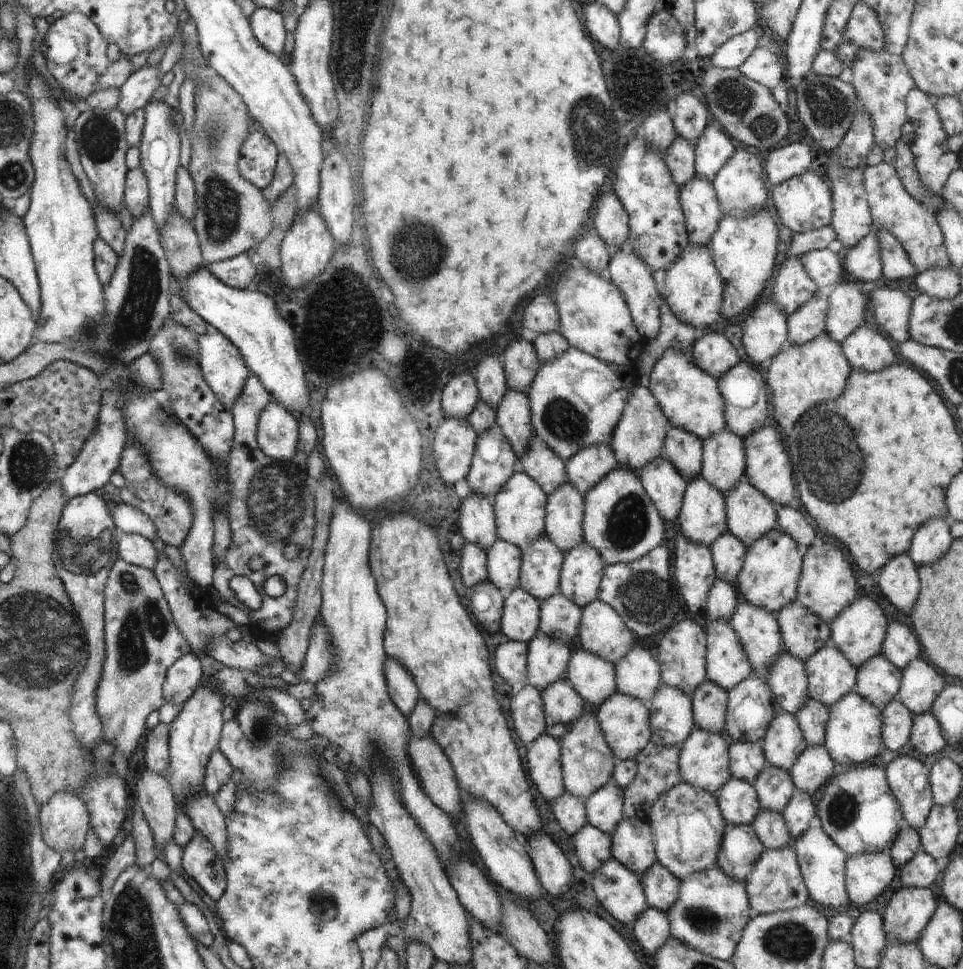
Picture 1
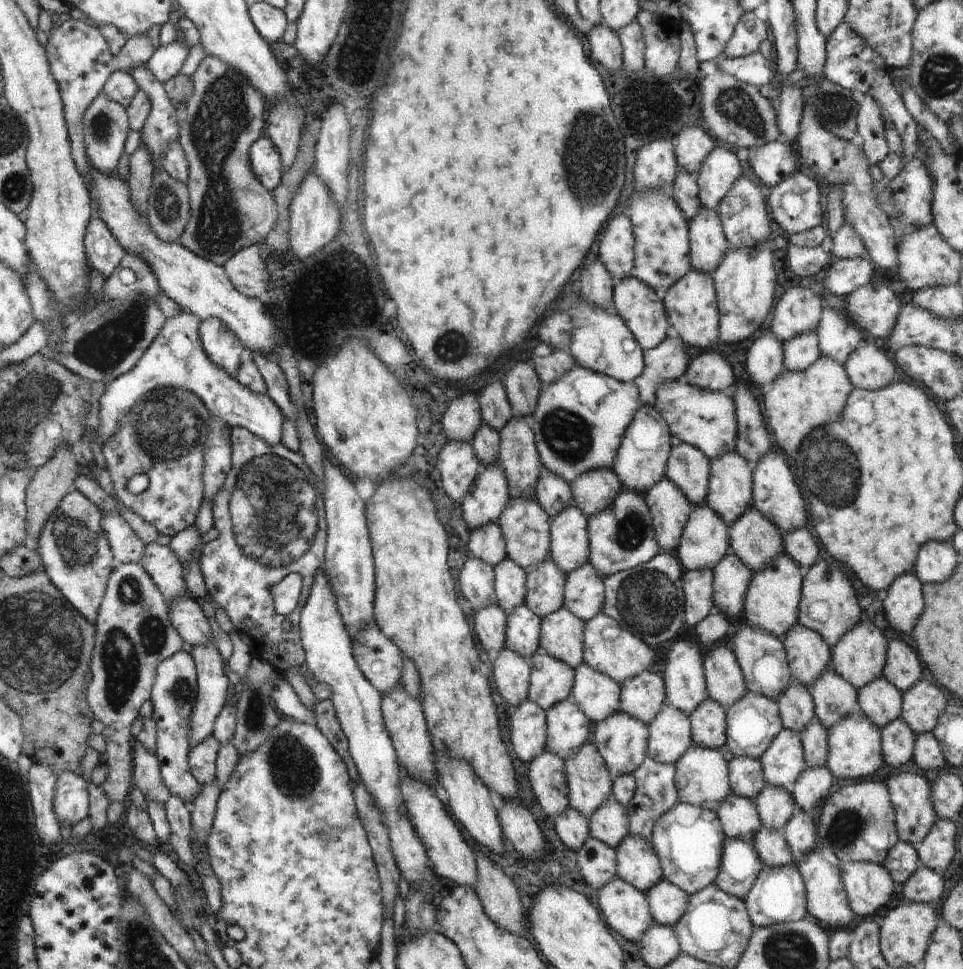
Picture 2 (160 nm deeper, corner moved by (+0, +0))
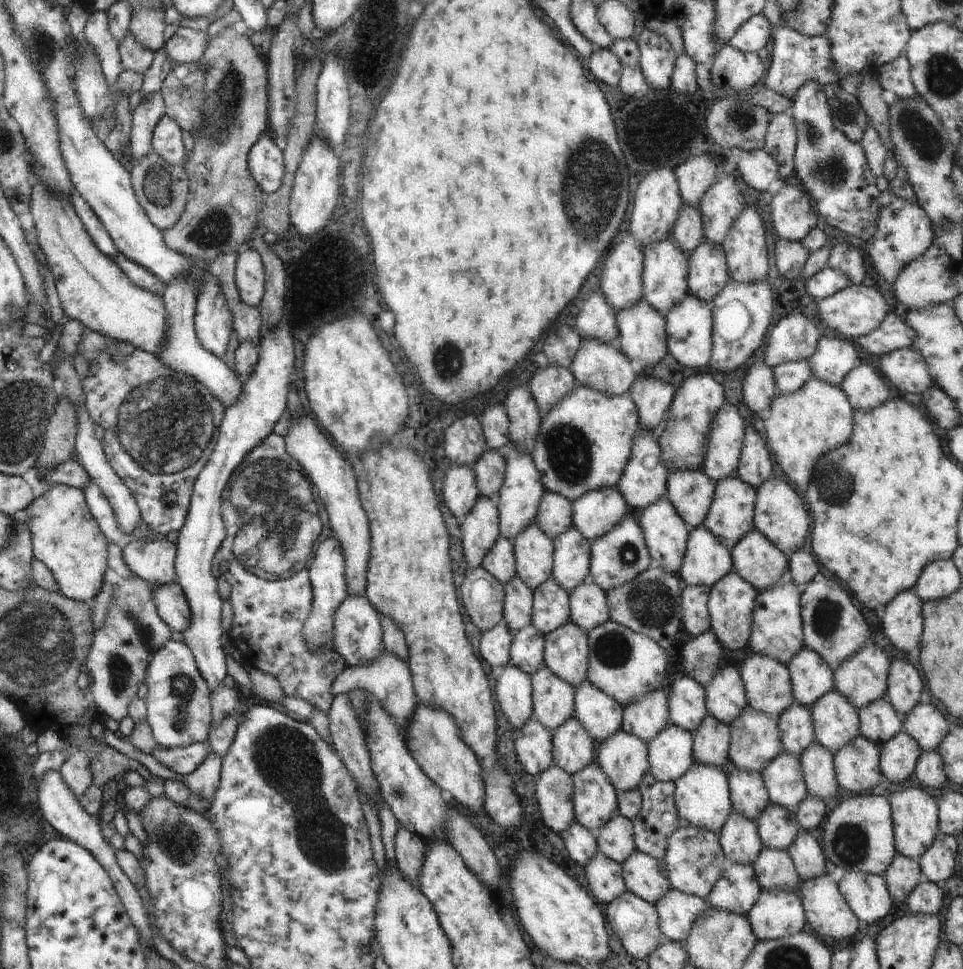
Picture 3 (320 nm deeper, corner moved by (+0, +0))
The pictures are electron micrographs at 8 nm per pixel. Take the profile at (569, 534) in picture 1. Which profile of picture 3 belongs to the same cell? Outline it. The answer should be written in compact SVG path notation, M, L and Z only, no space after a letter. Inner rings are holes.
M571 526L553 540L552 580L567 594L588 576L590 543Z

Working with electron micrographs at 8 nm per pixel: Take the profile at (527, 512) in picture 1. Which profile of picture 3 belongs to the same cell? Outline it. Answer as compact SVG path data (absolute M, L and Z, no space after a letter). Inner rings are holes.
M535 522L511 541L516 576L529 590L537 589L552 576L552 543Z

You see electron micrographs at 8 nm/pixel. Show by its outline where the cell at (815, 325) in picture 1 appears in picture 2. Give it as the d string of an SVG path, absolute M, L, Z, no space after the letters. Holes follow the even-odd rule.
M803 333L782 344L782 363L785 371L804 371L820 356L818 338L813 333Z

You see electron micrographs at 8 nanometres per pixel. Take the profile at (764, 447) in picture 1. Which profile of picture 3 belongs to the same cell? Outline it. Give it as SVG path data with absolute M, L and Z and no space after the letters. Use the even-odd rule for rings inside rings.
M771 474L755 489L752 526L785 556L801 549L809 532L809 514L804 499L787 482Z

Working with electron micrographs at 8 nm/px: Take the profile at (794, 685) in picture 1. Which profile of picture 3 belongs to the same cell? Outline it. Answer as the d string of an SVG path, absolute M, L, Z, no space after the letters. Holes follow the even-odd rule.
M791 704L776 718L776 725L780 732L781 752L793 755L797 760L814 742L810 712L804 706Z

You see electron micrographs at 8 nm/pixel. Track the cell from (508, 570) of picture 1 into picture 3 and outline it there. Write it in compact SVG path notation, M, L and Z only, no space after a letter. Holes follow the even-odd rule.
M517 576L502 584L503 620L511 634L531 625L532 590Z

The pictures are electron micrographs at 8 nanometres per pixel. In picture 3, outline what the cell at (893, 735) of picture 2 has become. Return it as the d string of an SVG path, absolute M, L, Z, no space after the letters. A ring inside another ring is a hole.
M899 732L887 742L878 745L878 765L881 776L887 782L899 784L911 776L922 753L918 744L907 733Z

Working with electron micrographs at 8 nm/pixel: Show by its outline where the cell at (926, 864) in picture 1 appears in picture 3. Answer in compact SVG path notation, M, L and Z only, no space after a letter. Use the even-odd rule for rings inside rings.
M926 881L913 887L905 904L913 914L937 915L943 906L943 895L941 886Z

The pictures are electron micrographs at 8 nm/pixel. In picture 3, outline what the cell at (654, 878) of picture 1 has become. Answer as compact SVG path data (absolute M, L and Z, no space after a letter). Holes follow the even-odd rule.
M670 888L653 904L663 938L683 944L695 917L704 911L705 900Z

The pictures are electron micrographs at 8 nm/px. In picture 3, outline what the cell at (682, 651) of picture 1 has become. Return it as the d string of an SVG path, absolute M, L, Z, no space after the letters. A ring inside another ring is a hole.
M681 677L667 688L668 713L671 724L692 732L708 714L705 708L704 688L689 677Z

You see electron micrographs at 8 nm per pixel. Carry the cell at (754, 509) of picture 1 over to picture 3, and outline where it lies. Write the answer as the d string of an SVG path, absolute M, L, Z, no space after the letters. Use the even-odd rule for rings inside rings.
M754 528L740 538L729 550L732 560L732 571L748 582L757 593L772 587L779 582L781 575L788 568L786 556L777 550L767 539Z

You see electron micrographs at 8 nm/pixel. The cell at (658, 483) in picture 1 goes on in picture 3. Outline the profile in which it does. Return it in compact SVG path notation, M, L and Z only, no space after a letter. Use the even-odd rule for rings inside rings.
M663 497L646 506L638 525L651 562L669 574L677 574L689 529L669 501Z

